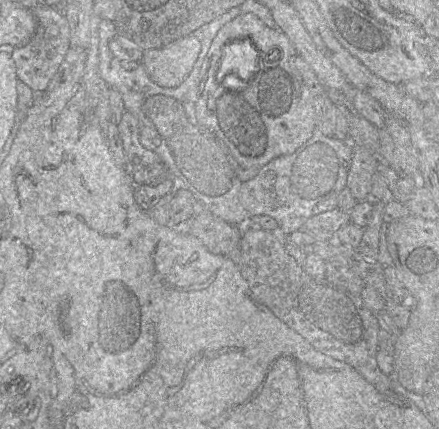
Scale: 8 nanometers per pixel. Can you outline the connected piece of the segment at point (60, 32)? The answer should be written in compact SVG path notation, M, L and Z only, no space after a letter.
M40 5L31 10L37 20L35 34L29 43L15 48L11 55L16 65L18 80L29 86L35 93L43 93L57 74L71 47L70 27L65 15L56 6Z

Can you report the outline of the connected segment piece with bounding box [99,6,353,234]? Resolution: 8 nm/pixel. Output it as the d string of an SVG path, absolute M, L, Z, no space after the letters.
M239 6L234 7L228 10L227 12L225 12L224 14L222 14L221 16L219 16L218 18L216 18L215 20L203 25L202 27L200 27L199 29L197 29L195 32L191 34L191 35L195 35L200 40L201 52L199 54L196 63L194 64L193 69L185 78L185 80L179 86L170 87L170 88L161 86L160 84L155 82L148 74L144 64L142 63L142 60L140 60L140 64L135 70L128 71L122 67L121 61L114 55L114 53L110 48L110 42L119 34L117 26L113 21L102 19L99 23L99 75L111 88L116 89L121 94L125 109L138 118L139 126L140 126L140 142L143 147L155 152L160 157L161 162L166 166L171 176L173 176L174 192L179 190L180 188L185 188L189 190L194 195L195 199L199 204L199 211L208 210L215 216L223 219L224 221L232 224L236 224L241 227L246 227L247 223L251 220L253 216L269 215L277 221L278 227L283 234L290 234L297 230L303 229L305 222L312 216L338 208L337 204L338 204L339 194L346 187L347 175L352 160L353 144L349 140L340 140L337 138L325 136L319 131L319 129L316 129L312 137L307 142L305 142L302 146L300 146L294 153L279 156L271 160L269 163L261 167L259 173L255 177L253 177L252 179L246 182L242 182L238 178L237 176L237 169L239 167L238 162L231 155L228 147L224 144L224 142L198 120L195 111L195 104L198 100L198 97L204 85L204 78L208 68L208 61L206 60L205 56L211 45L211 42L223 25L233 20L235 17L237 17L240 14L246 14L246 13L244 12L244 10L240 11Z

